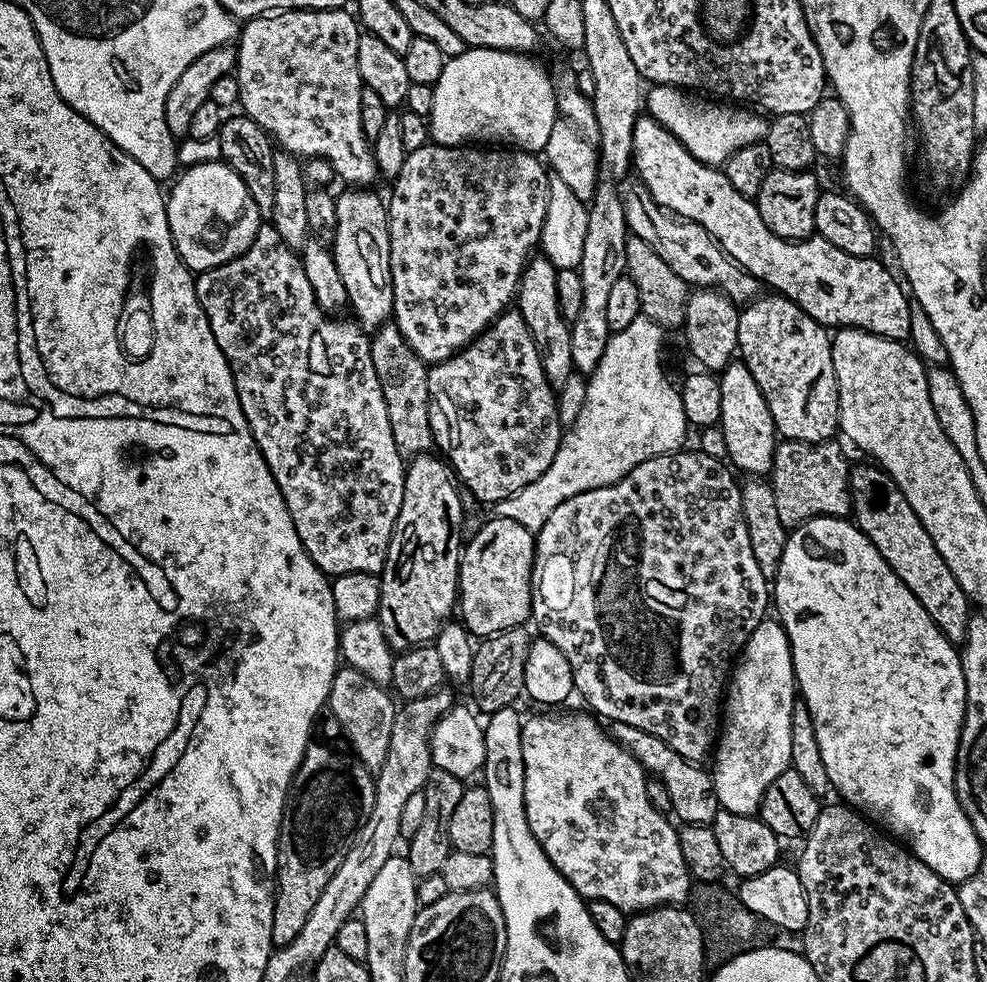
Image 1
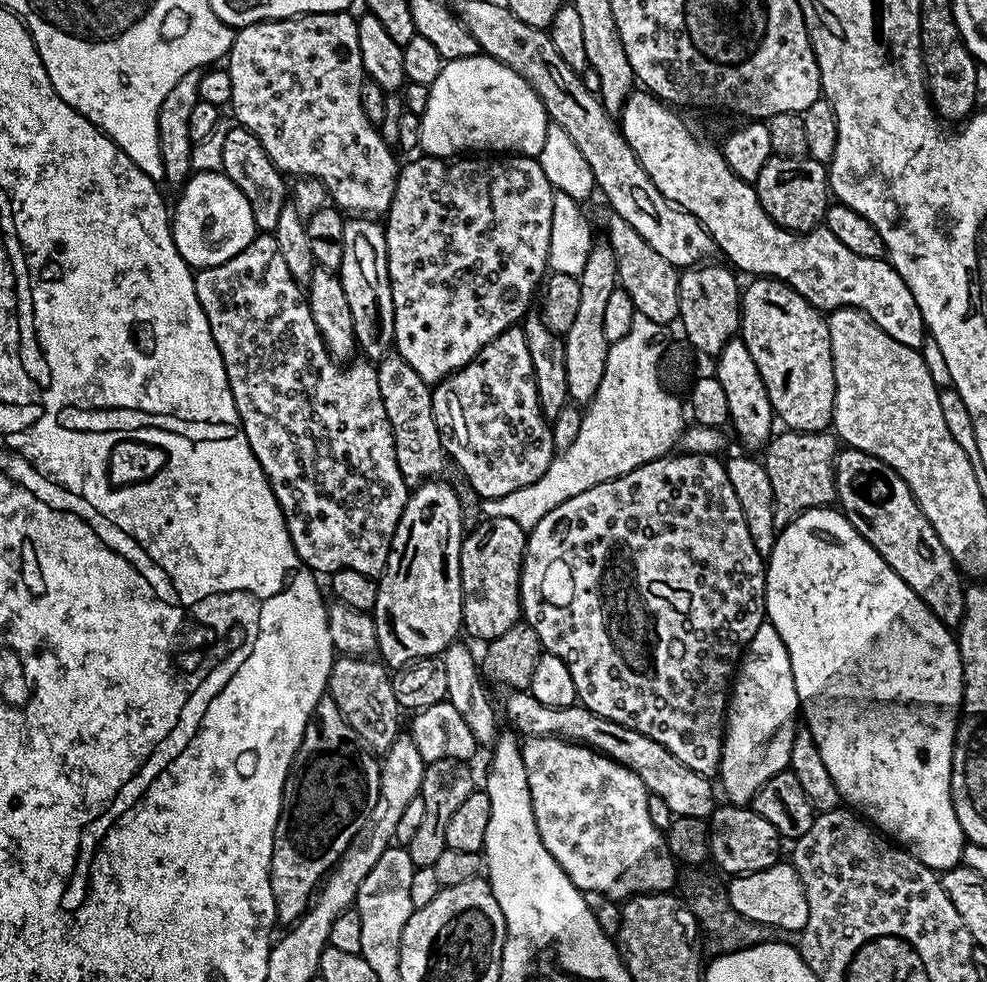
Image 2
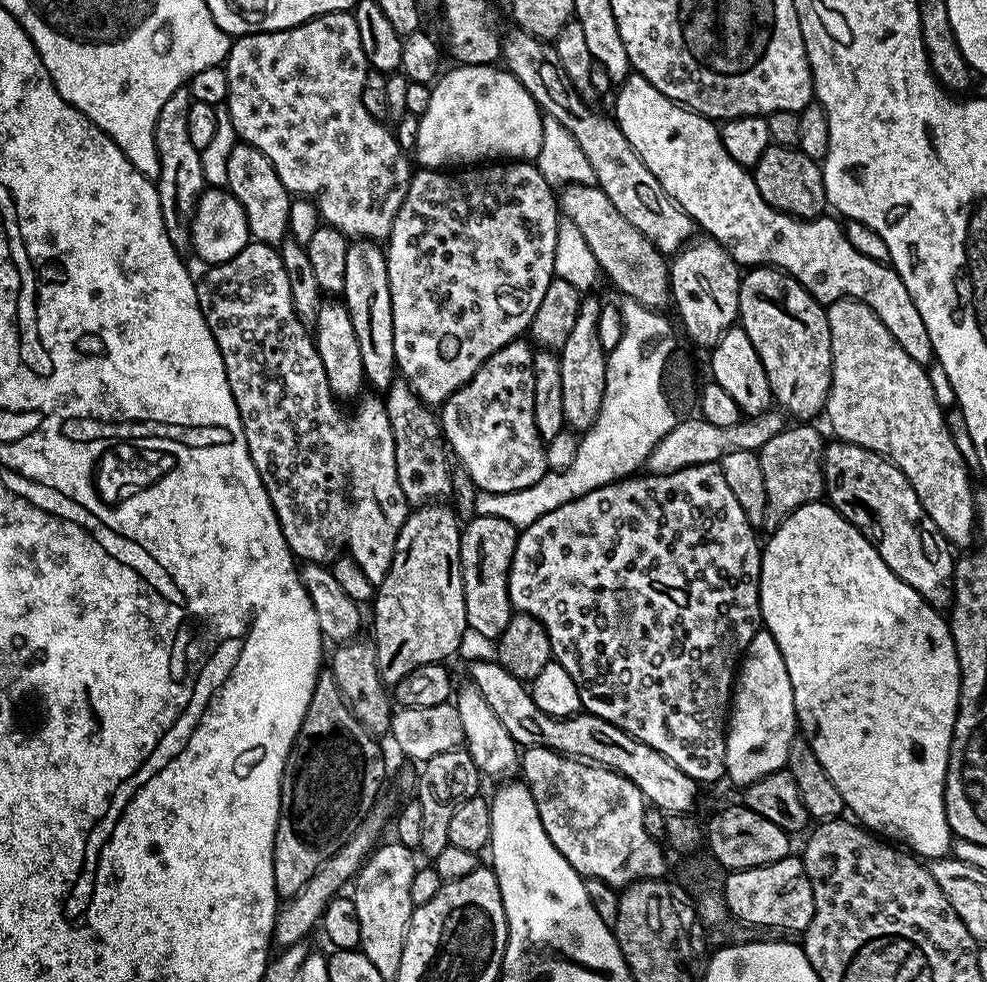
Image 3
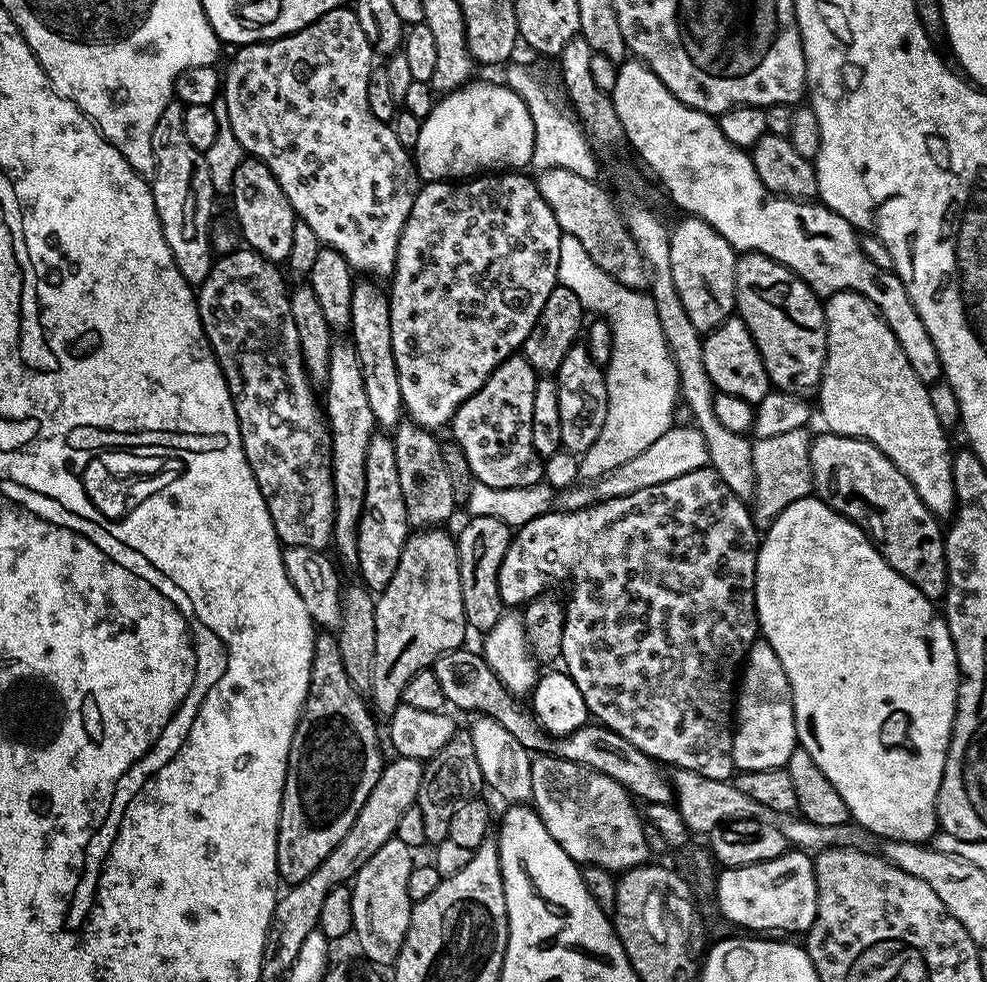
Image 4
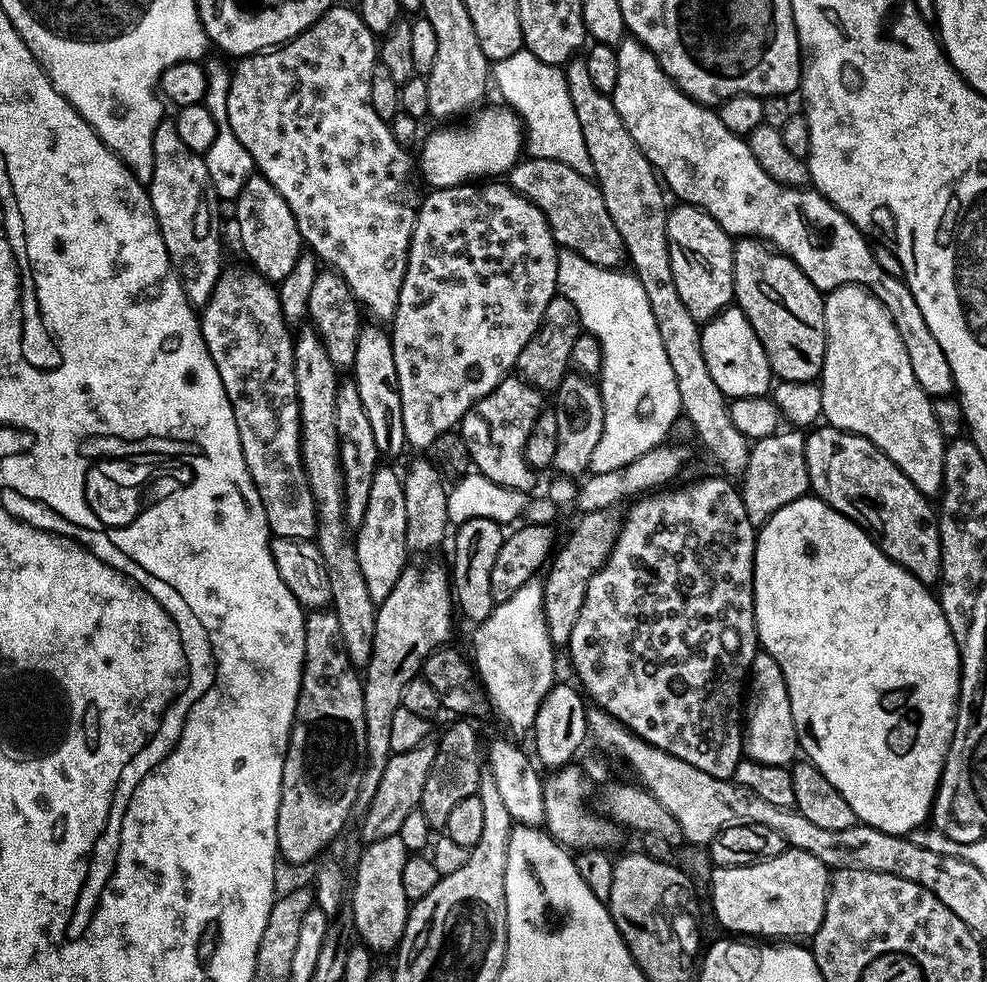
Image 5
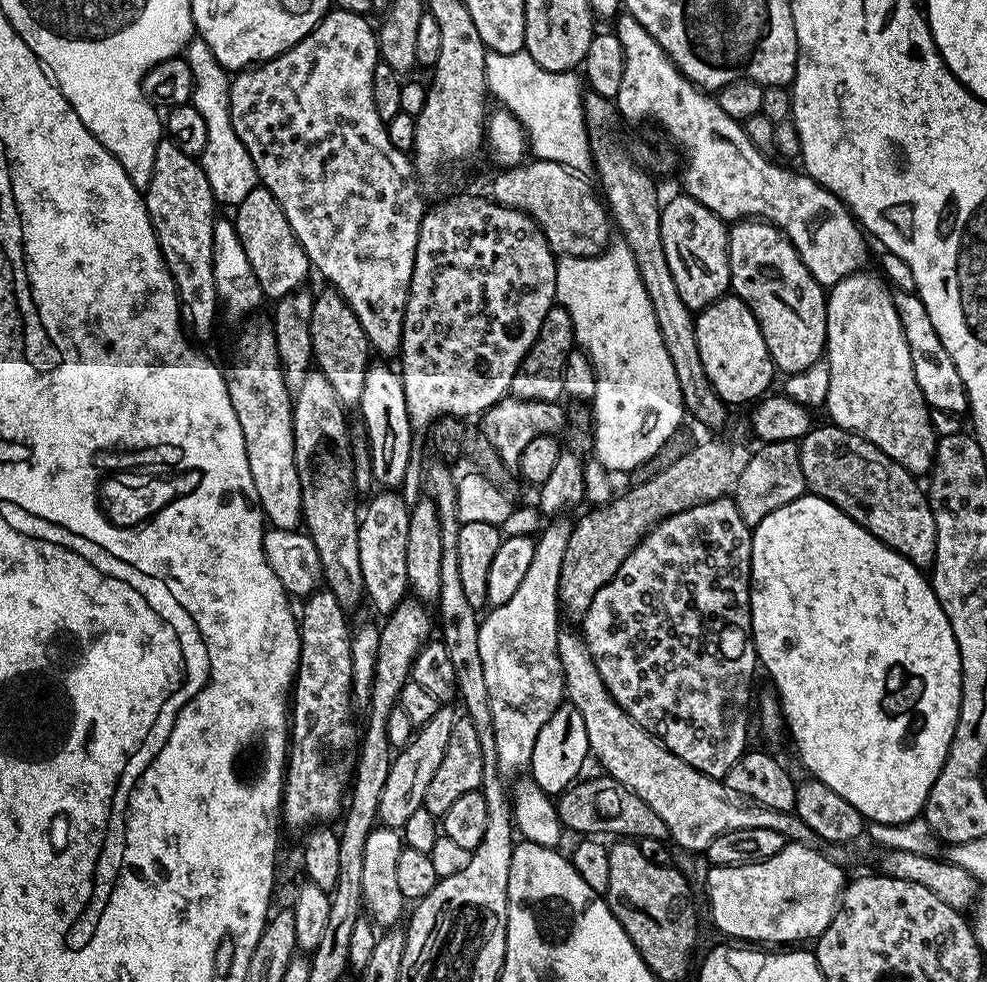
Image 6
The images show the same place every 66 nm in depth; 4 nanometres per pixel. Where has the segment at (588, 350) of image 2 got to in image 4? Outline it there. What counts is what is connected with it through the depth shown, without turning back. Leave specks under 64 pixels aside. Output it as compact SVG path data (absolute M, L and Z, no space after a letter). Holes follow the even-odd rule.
M577 342L570 350L566 350L566 358L562 358L562 366L554 374L558 386L558 414L562 429L561 449L566 452L583 454L594 446L598 434L602 434L602 426L606 422L606 406L608 405L608 378L605 369L590 358L587 343Z

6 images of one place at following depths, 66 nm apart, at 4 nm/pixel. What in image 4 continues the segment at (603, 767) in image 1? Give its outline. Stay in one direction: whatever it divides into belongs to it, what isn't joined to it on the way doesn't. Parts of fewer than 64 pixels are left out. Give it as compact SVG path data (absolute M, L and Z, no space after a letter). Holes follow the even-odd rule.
M555 754L537 755L532 761L530 775L533 782L531 807L542 818L546 830L550 830L550 838L554 838L554 842L558 842L558 846L562 846L562 850L566 850L566 854L577 865L593 864L607 872L623 874L639 864L649 863L650 853L642 836L645 821L641 813L640 816L636 813L638 804L632 793L626 791L617 780Z

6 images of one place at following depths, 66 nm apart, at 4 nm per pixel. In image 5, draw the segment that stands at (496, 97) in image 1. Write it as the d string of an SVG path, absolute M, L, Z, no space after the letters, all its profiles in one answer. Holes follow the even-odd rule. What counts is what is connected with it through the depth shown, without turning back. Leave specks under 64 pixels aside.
M481 107L471 117L473 120L469 122L468 128L444 128L425 138L420 160L418 156L418 176L423 183L425 180L429 184L429 189L456 188L460 184L500 178L511 172L521 159L526 133L519 116L511 108L499 107Z

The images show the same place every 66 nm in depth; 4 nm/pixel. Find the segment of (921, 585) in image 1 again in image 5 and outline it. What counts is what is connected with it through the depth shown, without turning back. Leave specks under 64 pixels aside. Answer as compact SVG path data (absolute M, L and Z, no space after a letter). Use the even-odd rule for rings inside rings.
M816 426L804 437L804 453L806 454L806 470L808 482L813 493L817 492L819 499L840 513L846 520L852 520L864 529L886 553L888 559L896 563L897 568L903 568L907 575L915 578L921 585L935 585L940 579L940 526L937 513L930 505L929 497L924 496L902 474L902 470L878 446L874 446L866 438L855 436L853 432L843 432L841 428L831 426Z

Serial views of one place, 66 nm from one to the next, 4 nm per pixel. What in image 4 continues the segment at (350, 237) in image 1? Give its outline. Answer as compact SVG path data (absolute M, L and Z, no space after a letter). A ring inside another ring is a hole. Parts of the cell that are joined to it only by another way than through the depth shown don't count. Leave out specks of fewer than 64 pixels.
M364 278L352 285L352 323L350 339L356 345L358 362L362 362L362 382L366 382L366 402L374 410L377 425L384 430L395 429L401 423L404 411L398 370L394 362L394 346L390 338L389 297L379 288L379 283Z

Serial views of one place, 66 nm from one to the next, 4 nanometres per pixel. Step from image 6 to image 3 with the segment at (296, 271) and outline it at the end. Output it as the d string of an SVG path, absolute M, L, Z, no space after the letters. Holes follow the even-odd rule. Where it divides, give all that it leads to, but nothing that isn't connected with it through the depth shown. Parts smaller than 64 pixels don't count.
M243 142L235 144L227 159L226 188L234 198L238 198L242 210L246 210L248 234L255 243L271 244L273 246L284 243L289 235L288 223L290 222L290 208L294 196L293 193L286 190L286 186L282 186L282 178L278 178L270 158L266 158L266 154L262 154L262 150Z

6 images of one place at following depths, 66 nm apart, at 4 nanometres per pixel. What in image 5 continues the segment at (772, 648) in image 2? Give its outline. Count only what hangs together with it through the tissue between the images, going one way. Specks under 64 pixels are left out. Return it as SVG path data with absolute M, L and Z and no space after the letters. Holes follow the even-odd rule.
M757 651L750 679L746 684L746 723L743 755L763 764L791 765L798 756L794 718L790 714L790 696L786 690L786 678L766 651Z

